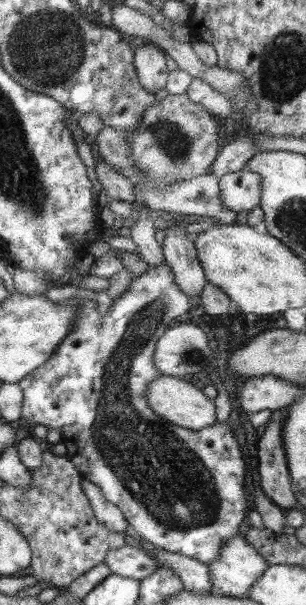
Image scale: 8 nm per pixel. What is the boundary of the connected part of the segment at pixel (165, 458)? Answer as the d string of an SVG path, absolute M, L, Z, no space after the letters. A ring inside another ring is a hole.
M161 262L158 266L147 267L143 273L133 278L128 288L115 299L110 299L108 308L101 313L97 302L91 299L83 299L78 305L74 318L70 321L68 334L62 337L58 346L51 352L51 355L32 372L27 373L19 381L19 387L22 391L22 404L20 407L20 417L29 425L43 425L47 429L57 429L61 434L60 443L65 446L66 453L63 455L79 472L79 476L89 483L93 483L95 487L99 487L101 495L106 501L118 507L136 534L145 541L148 541L155 548L167 550L169 553L180 553L185 557L190 557L207 565L213 561L219 553L219 548L223 542L229 537L235 537L238 534L238 527L245 517L245 509L247 509L247 497L245 497L244 474L245 463L242 460L242 454L237 442L235 441L233 430L227 422L213 424L200 430L179 429L176 425L167 422L159 417L147 405L146 395L144 394L146 385L152 379L159 375L151 361L151 354L154 350L157 338L171 325L181 319L188 317L190 304L187 302L187 296L184 295L182 289L175 283L170 267Z

